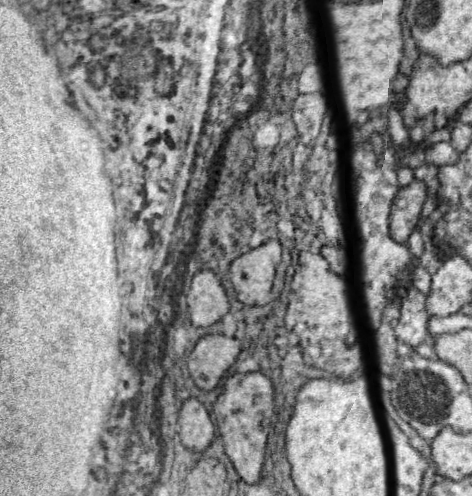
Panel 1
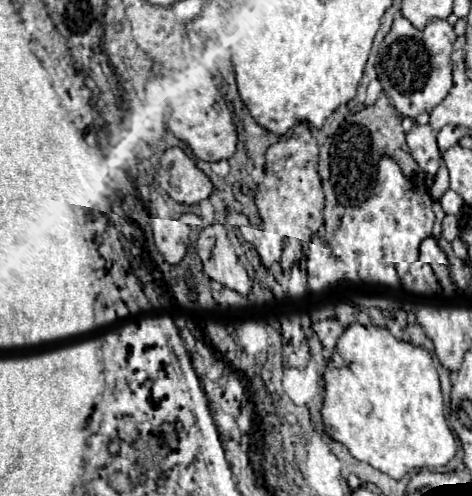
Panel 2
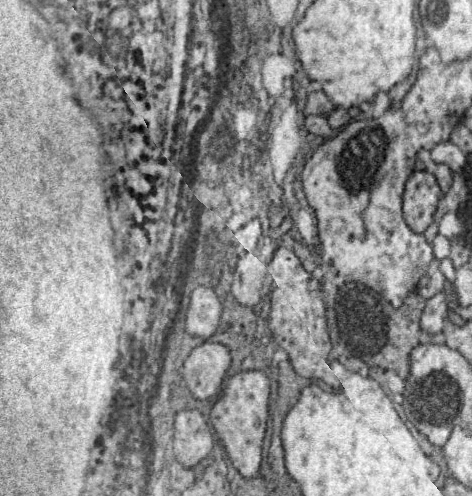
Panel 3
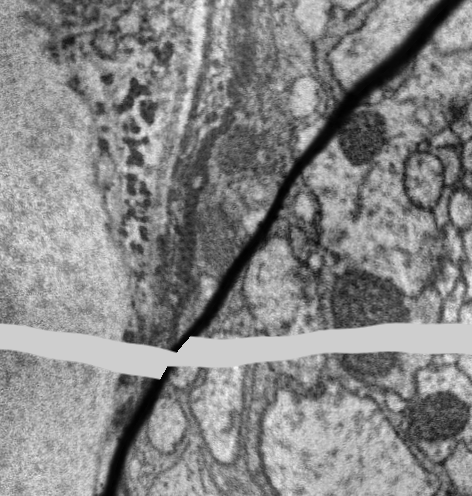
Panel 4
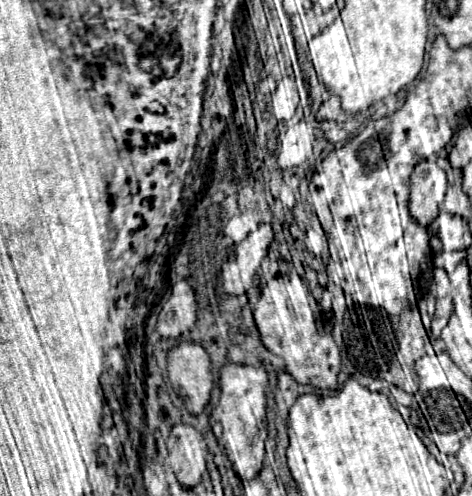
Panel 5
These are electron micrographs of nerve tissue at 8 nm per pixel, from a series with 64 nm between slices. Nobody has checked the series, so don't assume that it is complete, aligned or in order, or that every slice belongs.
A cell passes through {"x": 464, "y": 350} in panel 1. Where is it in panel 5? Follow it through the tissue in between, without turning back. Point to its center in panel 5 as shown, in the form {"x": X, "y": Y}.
{"x": 467, "y": 348}

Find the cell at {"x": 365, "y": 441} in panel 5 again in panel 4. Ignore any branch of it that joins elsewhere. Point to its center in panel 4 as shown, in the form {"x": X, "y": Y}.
{"x": 339, "y": 477}

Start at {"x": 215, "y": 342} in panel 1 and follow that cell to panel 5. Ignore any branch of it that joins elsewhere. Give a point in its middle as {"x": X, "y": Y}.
{"x": 190, "y": 380}

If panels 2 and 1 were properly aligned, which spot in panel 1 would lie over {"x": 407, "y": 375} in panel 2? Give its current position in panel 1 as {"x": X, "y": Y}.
{"x": 363, "y": 84}

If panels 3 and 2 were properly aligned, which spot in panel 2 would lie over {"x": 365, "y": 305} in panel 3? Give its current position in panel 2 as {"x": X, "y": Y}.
{"x": 360, "y": 177}

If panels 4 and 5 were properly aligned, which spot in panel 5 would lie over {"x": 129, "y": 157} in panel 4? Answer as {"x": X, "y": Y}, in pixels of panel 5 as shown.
{"x": 144, "y": 162}

